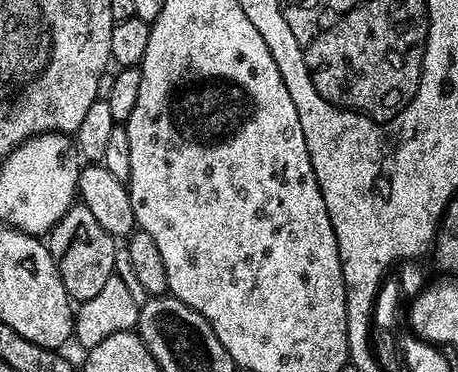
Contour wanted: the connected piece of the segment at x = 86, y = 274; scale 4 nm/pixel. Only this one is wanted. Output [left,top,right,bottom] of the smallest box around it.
[47,202,119,304]

